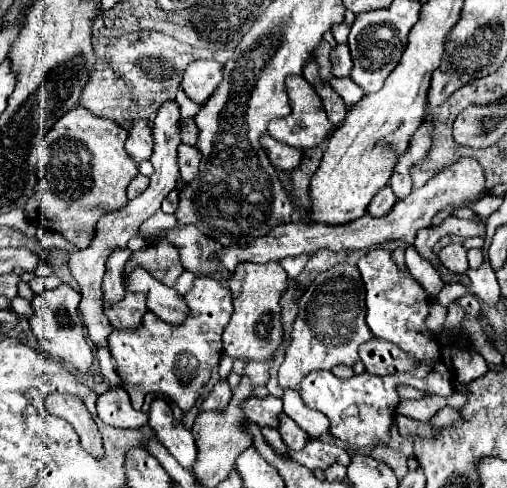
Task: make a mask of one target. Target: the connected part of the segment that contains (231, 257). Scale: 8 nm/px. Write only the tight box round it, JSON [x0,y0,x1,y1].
[219,158,487,270]

